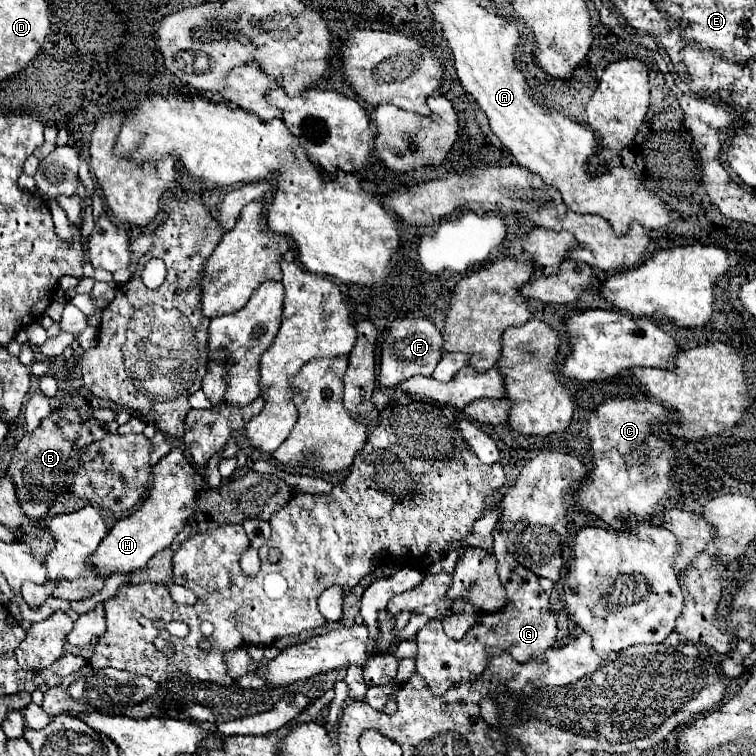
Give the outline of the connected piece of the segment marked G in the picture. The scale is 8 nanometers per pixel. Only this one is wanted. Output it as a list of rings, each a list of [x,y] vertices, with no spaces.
[[[500,521],[494,529],[494,555],[498,559],[498,575],[506,589],[510,603],[498,613],[484,613],[476,625],[458,641],[446,637],[441,621],[434,619],[416,633],[418,653],[416,653],[416,673],[424,677],[424,681],[432,687],[436,695],[444,695],[446,689],[456,681],[472,681],[476,679],[488,659],[508,651],[516,661],[526,663],[532,657],[540,657],[552,643],[556,641],[556,619],[550,609],[550,601],[546,591],[540,587],[538,577],[520,567],[516,557],[508,551],[508,533],[512,531],[512,523]]]

